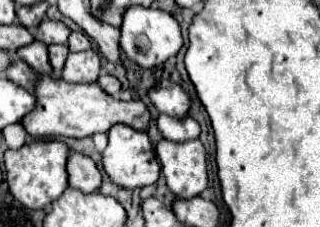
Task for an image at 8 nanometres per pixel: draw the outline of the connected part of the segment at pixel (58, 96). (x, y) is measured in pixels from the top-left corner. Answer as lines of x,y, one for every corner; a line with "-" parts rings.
32,42
18,50
18,56
40,76
36,82
36,108
22,118
22,126
34,138
52,138
52,136
68,136
68,138
84,138
96,132
108,132
112,124
128,124
134,130
148,128
148,108
142,100
114,100
108,96
96,82
94,84
72,84
62,78
52,78
52,66
48,62
48,50
40,42

